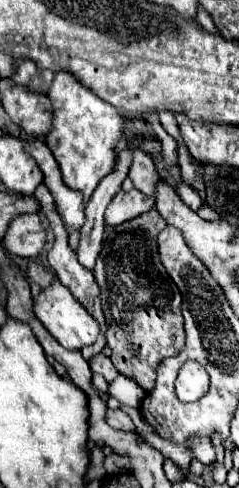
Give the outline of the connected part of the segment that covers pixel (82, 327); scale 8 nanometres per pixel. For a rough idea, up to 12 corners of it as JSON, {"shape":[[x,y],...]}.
{"shape":[[59,280],[33,312],[67,350],[95,344],[99,322]]}

